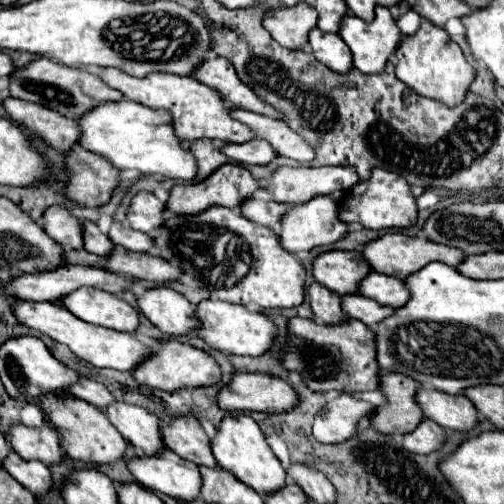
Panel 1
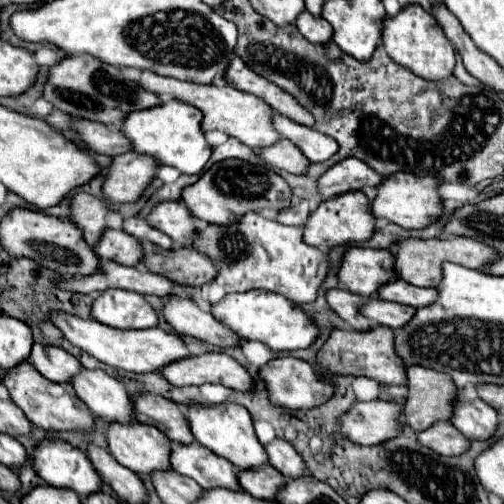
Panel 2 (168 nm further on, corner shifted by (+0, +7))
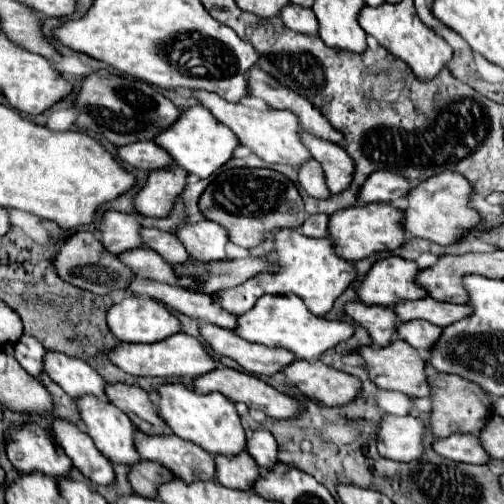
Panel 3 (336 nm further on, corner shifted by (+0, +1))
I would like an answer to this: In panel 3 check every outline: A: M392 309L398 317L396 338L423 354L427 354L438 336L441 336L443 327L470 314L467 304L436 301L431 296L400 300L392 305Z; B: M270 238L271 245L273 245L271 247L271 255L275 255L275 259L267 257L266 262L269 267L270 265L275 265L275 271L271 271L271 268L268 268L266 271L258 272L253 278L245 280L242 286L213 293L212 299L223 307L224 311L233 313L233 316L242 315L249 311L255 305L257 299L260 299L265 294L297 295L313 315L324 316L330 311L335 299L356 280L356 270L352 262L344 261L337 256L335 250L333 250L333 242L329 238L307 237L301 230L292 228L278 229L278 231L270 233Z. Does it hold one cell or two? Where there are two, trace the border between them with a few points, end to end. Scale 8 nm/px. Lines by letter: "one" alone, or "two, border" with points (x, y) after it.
A: two, border (398, 322), (420, 318), (442, 327)
B: one

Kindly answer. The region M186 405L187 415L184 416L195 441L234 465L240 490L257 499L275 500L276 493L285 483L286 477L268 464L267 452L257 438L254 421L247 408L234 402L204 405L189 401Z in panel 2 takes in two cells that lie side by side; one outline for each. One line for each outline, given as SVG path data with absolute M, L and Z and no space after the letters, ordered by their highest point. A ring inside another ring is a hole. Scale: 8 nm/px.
M189 401L187 405L187 424L200 445L230 461L236 470L257 469L268 465L267 452L254 431L253 420L246 407L234 402L218 405L204 405Z
M269 464L257 469L236 470L236 474L240 490L257 499L275 500L276 493L286 480Z

